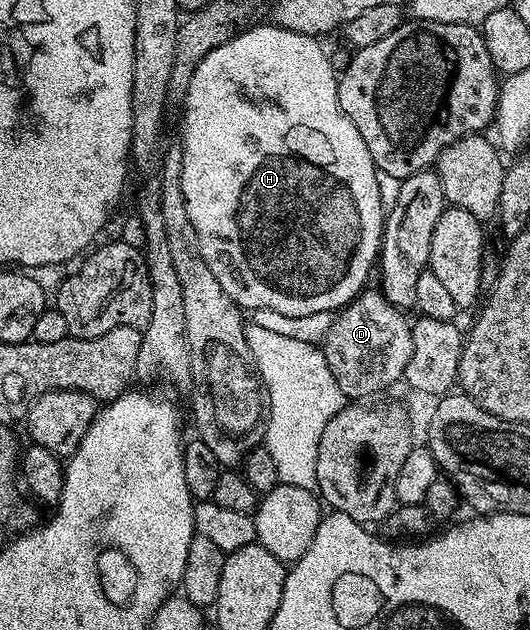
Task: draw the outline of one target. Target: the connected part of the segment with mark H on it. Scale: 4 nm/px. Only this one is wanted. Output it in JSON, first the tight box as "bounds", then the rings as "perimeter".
{"bounds":[180,25,384,317],"perimeter":[[[251,25],[235,33],[224,44],[212,48],[200,60],[192,72],[192,84],[188,84],[186,101],[182,114],[182,171],[180,188],[184,192],[184,204],[188,204],[188,220],[196,228],[196,240],[204,264],[212,268],[212,276],[220,280],[220,288],[232,296],[232,300],[243,311],[253,312],[258,309],[272,309],[288,317],[309,316],[312,313],[337,312],[347,306],[362,293],[367,285],[366,277],[370,269],[375,269],[378,251],[382,248],[382,227],[384,225],[384,206],[382,210],[382,190],[378,187],[380,171],[375,166],[368,152],[368,144],[356,132],[356,124],[340,108],[338,99],[338,79],[331,59],[322,51],[317,37],[309,34],[297,34],[283,26]]]}

